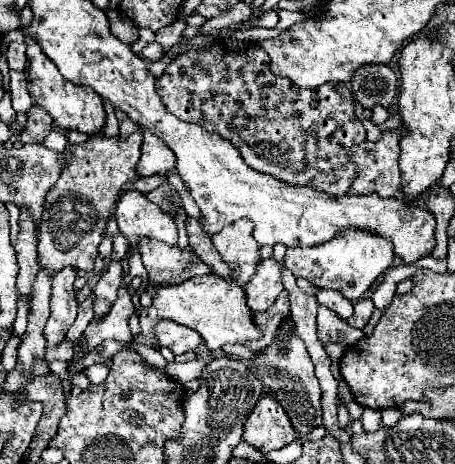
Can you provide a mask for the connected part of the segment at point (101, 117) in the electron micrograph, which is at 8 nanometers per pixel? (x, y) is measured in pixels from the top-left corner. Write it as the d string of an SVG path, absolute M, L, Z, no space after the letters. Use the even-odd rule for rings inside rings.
M28 40L28 64L26 64L26 82L28 82L28 92L32 96L32 102L40 108L44 108L52 120L56 122L56 126L60 130L78 130L78 132L86 132L86 134L98 134L106 122L106 112L102 106L102 100L96 96L96 92L92 92L92 88L88 86L78 86L72 84L68 80L64 80L56 68L56 64L52 64L52 60L48 60L44 56L44 52L40 52L36 40Z

